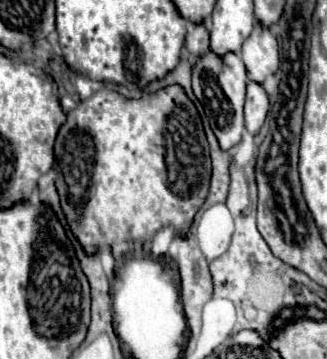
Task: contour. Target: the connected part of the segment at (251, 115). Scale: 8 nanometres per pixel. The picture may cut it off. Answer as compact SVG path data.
M249 83L249 87L247 87L247 103L245 103L245 129L251 135L259 133L259 129L265 123L267 111L269 111L269 99L267 99L265 89L261 85Z

